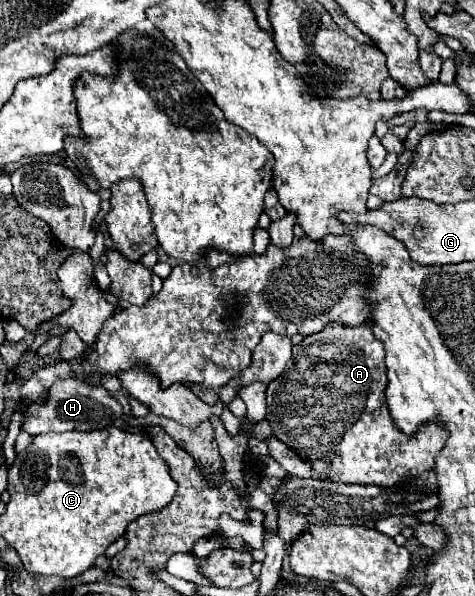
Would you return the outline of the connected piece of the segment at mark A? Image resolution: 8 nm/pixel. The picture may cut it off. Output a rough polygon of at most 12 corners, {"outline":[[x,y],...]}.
{"outline":[[372,325],[306,337],[274,437],[328,481],[394,487],[448,433],[392,423]]}

